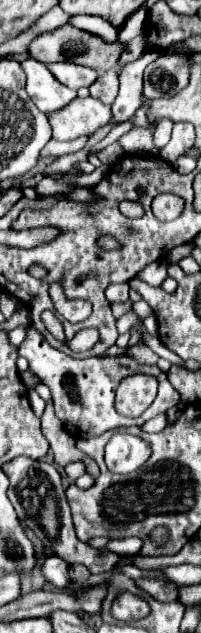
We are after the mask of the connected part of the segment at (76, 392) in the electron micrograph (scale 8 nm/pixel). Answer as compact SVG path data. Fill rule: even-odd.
M30 328L26 332L24 342L18 346L18 354L24 356L28 360L28 370L50 388L52 392L52 400L54 400L54 410L56 416L62 420L66 432L70 436L74 436L76 440L80 438L96 438L108 430L114 428L128 428L128 426L138 426L144 424L148 418L156 416L158 410L164 414L168 408L178 406L180 404L180 394L172 388L172 384L166 378L166 372L158 370L158 366L148 366L148 364L138 364L134 358L128 358L126 354L122 356L92 356L92 358L84 358L84 360L74 360L72 356L52 348L44 336ZM132 374L152 374L158 378L160 386L158 386L158 396L156 400L150 404L150 408L140 416L140 418L132 418L126 420L124 416L116 414L114 410L114 394L116 388L120 386L120 382Z

